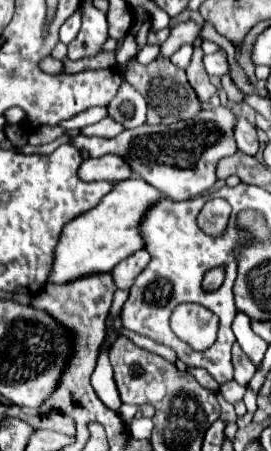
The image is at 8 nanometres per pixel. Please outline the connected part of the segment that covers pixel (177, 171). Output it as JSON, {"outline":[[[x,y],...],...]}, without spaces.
{"outline":[[[205,108],[195,118],[175,122],[175,124],[159,124],[149,126],[143,124],[133,130],[123,130],[113,138],[101,136],[71,136],[71,146],[77,150],[85,150],[91,158],[99,158],[105,154],[121,154],[151,186],[165,192],[171,200],[189,200],[195,198],[217,182],[217,162],[225,156],[233,156],[237,152],[237,144],[233,138],[235,114],[229,108]]]}

